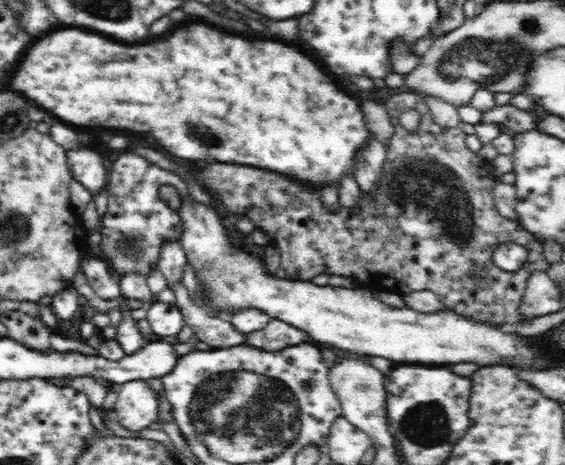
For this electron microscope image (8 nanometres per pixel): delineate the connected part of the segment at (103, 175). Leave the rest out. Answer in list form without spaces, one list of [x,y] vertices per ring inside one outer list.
[[[74,148],[69,151],[69,164],[73,180],[79,181],[93,196],[108,185],[108,164],[95,151]]]

